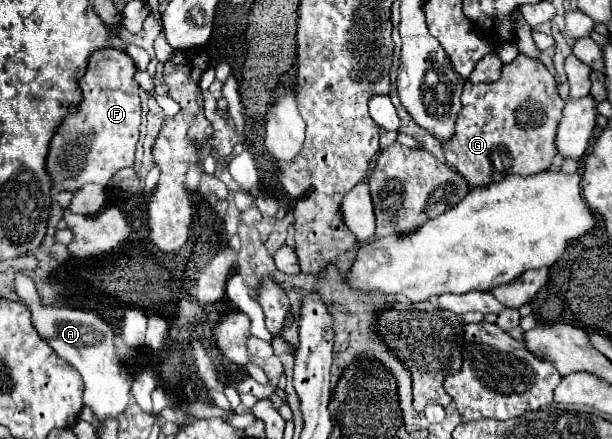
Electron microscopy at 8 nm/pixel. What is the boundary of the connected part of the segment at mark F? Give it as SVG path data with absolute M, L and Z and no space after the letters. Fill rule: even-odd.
M102 48L90 56L88 70L80 80L82 104L72 114L66 116L66 120L60 124L60 128L56 130L56 134L50 142L46 168L54 180L56 190L76 192L88 182L106 186L108 180L118 170L134 166L136 142L138 142L138 134L140 134L140 86L134 78L136 70L138 68L136 68L134 60L126 52L116 50L116 48Z

